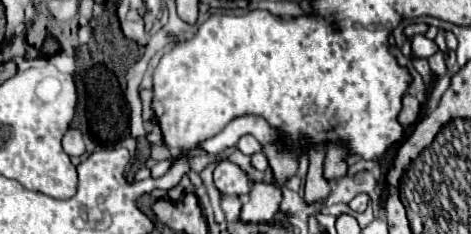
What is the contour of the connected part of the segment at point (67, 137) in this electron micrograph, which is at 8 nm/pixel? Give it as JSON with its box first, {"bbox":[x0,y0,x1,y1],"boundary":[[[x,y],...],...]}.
{"bbox":[63,127,85,155],"boundary":[[[69,127],[67,133],[63,135],[63,149],[67,155],[83,155],[85,153],[85,143],[83,143],[83,135],[79,129],[75,127]]]}

